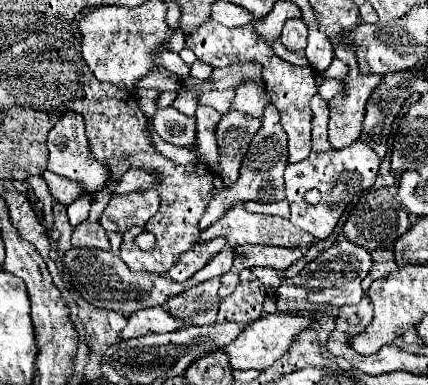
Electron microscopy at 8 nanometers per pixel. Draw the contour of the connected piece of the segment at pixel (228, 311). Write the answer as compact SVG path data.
M258 279L242 281L232 295L228 295L220 303L218 311L218 323L224 321L236 321L236 323L248 323L258 313L262 313L266 291L264 285Z

